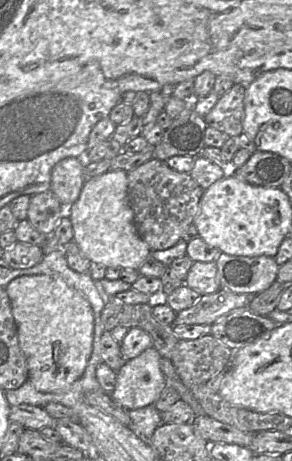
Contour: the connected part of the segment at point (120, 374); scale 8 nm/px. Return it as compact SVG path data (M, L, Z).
M151 347L127 361L116 374L111 399L127 411L154 405L166 388L161 358L160 353Z

